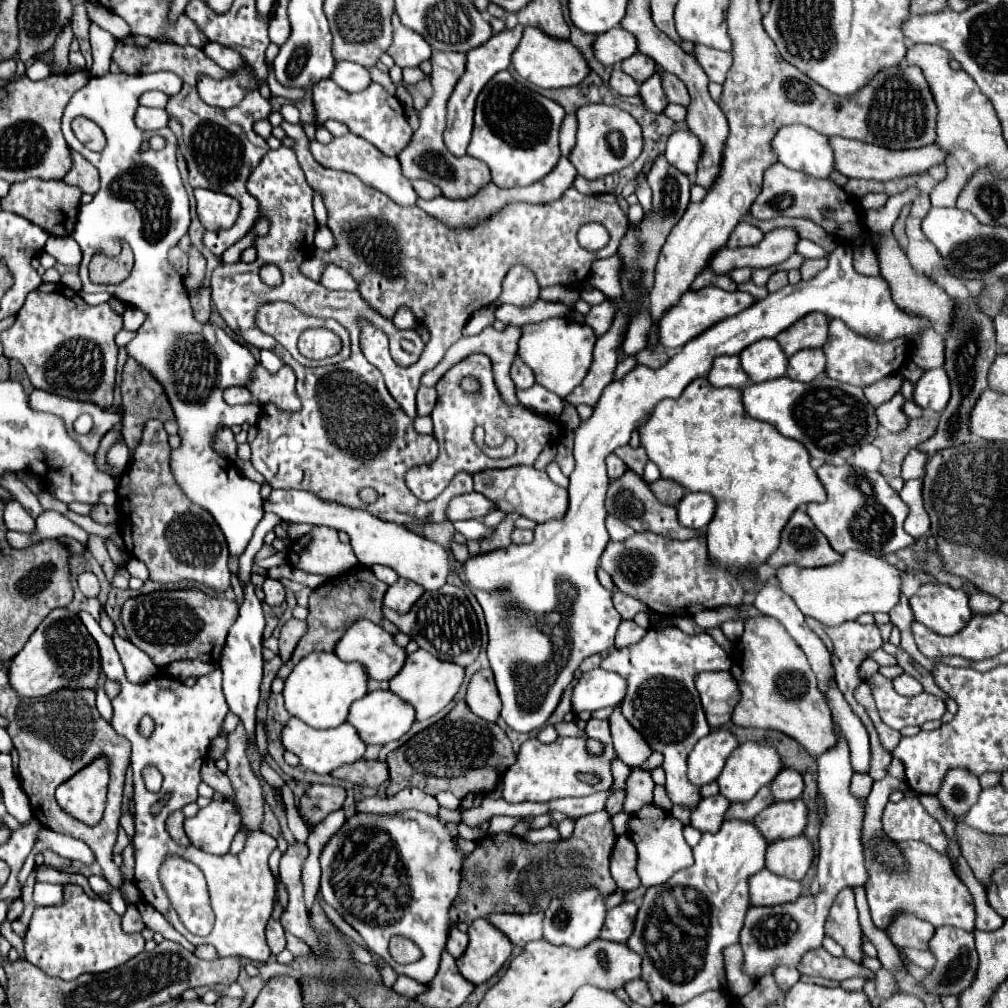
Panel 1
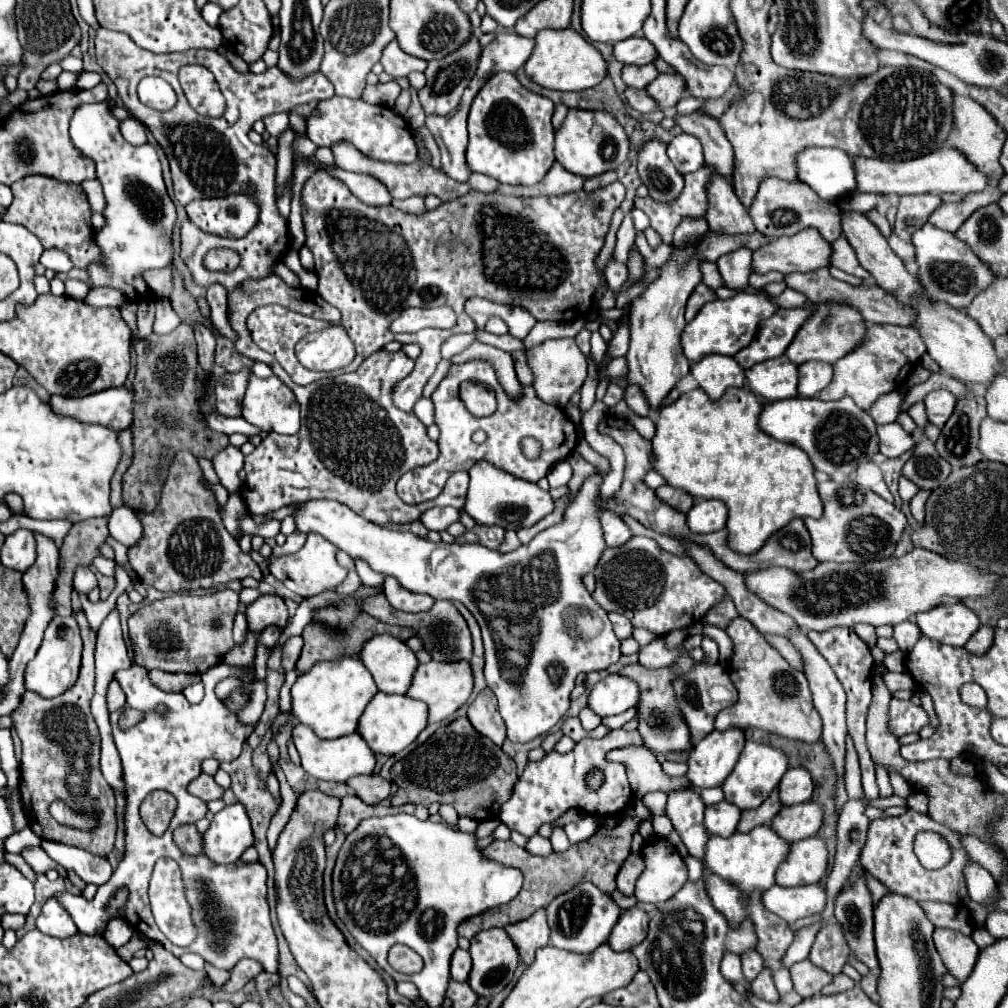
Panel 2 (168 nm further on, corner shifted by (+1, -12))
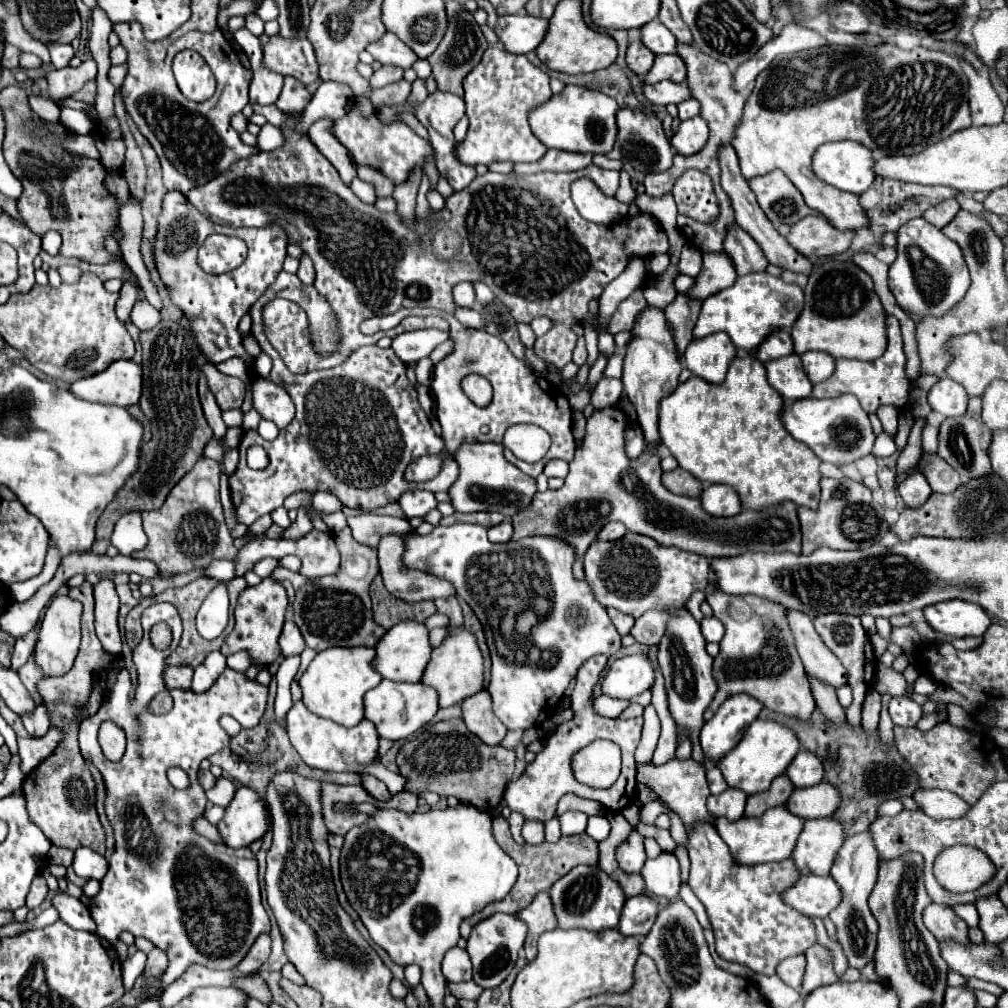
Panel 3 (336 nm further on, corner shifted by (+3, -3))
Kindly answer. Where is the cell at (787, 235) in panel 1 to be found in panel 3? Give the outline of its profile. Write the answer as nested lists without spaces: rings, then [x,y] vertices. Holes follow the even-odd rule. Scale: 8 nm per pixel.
[[[804,217],[788,235],[788,243],[804,257],[828,257],[844,253],[856,231],[840,231],[826,217]]]

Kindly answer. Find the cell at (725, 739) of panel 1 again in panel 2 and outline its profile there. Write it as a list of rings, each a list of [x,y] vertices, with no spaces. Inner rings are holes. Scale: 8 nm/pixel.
[[[738,728],[726,732],[714,730],[706,740],[698,742],[688,756],[686,778],[692,788],[704,790],[722,786],[744,748],[744,742],[744,734]]]

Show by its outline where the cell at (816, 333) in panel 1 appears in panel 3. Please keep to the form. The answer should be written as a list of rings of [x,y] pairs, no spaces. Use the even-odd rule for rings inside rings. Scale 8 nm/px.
[[[826,259],[808,275],[804,295],[804,311],[790,331],[794,339],[794,351],[798,355],[816,349],[826,351],[836,359],[874,361],[884,355],[888,347],[886,311],[874,291],[870,275],[862,271],[856,263]]]

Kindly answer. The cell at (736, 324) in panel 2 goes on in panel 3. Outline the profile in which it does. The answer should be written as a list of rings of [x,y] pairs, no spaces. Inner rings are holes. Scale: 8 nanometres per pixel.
[[[752,273],[738,277],[736,283],[720,293],[708,297],[702,303],[698,323],[694,327],[694,337],[706,337],[718,331],[730,335],[736,349],[752,351],[756,349],[770,333],[780,329],[790,329],[800,311],[804,309],[804,291],[796,283],[786,283],[782,277],[772,277],[764,273]]]

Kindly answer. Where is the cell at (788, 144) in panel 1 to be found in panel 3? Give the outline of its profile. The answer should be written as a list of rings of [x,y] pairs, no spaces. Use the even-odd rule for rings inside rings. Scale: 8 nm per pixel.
[[[856,141],[824,143],[814,153],[814,173],[838,189],[864,193],[876,179],[872,151]]]

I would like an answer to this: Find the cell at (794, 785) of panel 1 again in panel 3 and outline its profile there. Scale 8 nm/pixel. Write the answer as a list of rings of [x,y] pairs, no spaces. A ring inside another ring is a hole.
[[[800,751],[794,761],[788,765],[786,775],[792,779],[796,787],[812,787],[822,781],[824,765],[820,757],[812,751]]]

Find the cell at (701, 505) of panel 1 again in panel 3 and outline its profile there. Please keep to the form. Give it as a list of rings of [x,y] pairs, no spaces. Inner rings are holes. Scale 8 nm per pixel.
[[[708,485],[700,501],[702,501],[702,507],[716,517],[732,517],[742,511],[740,495],[728,485]]]

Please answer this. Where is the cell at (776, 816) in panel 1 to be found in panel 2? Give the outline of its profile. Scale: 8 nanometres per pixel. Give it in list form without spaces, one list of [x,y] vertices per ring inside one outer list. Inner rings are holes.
[[[796,804],[784,806],[772,820],[770,828],[786,842],[798,842],[810,838],[822,826],[822,808],[818,804]]]

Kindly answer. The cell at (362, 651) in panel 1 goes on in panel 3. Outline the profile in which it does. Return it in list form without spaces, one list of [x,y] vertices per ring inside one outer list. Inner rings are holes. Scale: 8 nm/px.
[[[402,621],[386,631],[386,635],[376,645],[376,659],[374,667],[380,671],[384,679],[390,681],[406,681],[406,683],[418,683],[426,671],[426,665],[432,655],[432,645],[428,639],[428,629],[424,623],[416,621]]]

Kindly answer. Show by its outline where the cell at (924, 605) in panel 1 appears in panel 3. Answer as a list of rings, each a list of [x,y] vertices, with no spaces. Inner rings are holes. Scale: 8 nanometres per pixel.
[[[944,601],[924,609],[932,629],[946,637],[980,637],[990,627],[990,615],[976,603]]]

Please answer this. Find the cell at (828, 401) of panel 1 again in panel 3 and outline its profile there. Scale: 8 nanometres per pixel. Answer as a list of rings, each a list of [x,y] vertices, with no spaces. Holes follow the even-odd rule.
[[[842,395],[840,399],[800,399],[790,407],[782,409],[782,423],[790,431],[790,435],[802,443],[806,443],[822,461],[834,465],[848,465],[872,451],[874,435],[870,429],[868,415],[852,399],[850,395]]]

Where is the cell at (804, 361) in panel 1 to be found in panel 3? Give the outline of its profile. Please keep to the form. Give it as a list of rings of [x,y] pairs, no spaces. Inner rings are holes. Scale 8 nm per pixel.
[[[808,351],[802,355],[802,365],[812,383],[822,383],[834,373],[836,359],[824,351]]]

